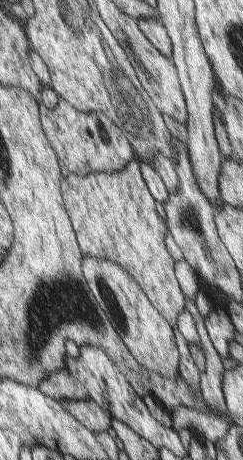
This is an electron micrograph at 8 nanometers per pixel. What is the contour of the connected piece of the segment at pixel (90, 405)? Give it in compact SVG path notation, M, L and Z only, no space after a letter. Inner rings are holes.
M63 400L62 402L81 423L85 424L87 428L90 428L94 433L98 434L103 431L109 430L113 427L114 417L110 410L105 410L99 406L99 404L93 400Z

